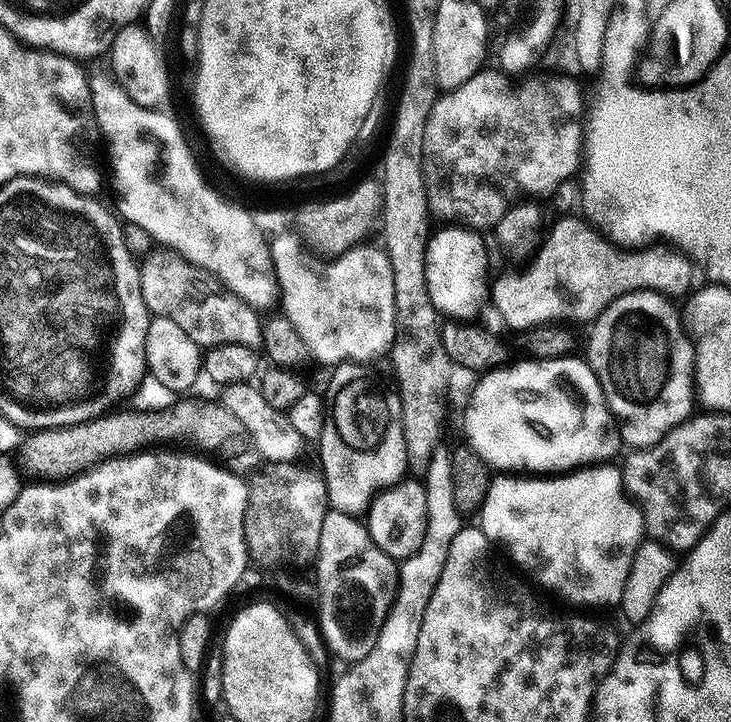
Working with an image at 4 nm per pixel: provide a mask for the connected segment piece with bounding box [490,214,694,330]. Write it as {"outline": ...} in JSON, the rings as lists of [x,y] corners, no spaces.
{"outline":[[[564,214],[559,219],[552,229],[547,229],[528,268],[491,281],[490,304],[510,327],[527,330],[553,322],[591,322],[614,298],[622,298],[622,294],[634,290],[660,292],[669,298],[684,298],[693,291],[694,265],[675,247],[641,246],[629,250],[613,244],[600,229],[593,228],[579,215]]]}

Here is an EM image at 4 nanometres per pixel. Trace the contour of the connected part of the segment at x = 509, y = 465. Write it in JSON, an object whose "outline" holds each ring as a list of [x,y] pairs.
{"outline":[[[573,354],[562,358],[554,358],[553,360],[523,358],[524,360],[518,361],[517,364],[510,365],[511,363],[509,363],[507,366],[493,368],[483,373],[477,379],[480,381],[472,388],[472,397],[468,400],[468,409],[464,412],[464,432],[468,435],[467,447],[475,450],[488,464],[489,468],[503,470],[508,474],[567,474],[577,468],[611,461],[613,459],[611,456],[619,448],[622,448],[618,421],[608,408],[606,398],[602,394],[602,386],[598,382],[594,370],[589,366],[587,359],[580,357],[579,360],[578,357],[579,355]]]}

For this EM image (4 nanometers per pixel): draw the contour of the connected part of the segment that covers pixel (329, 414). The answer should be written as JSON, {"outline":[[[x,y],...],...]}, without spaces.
{"outline":[[[351,362],[337,364],[331,369],[332,377],[328,384],[332,388],[340,389],[332,397],[327,397],[326,407],[323,409],[324,425],[318,441],[320,468],[324,471],[322,487],[327,492],[327,503],[335,511],[355,517],[367,513],[372,499],[382,490],[405,479],[409,471],[406,434],[402,430],[400,393],[395,387],[388,385],[387,388],[370,369],[371,367]]]}

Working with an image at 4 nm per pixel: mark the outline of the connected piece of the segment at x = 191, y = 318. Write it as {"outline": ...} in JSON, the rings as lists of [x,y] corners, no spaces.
{"outline":[[[154,250],[149,256],[143,257],[138,268],[138,283],[142,286],[142,298],[152,316],[170,318],[170,322],[176,323],[201,349],[207,350],[219,344],[237,344],[247,348],[260,348],[261,327],[260,318],[256,318],[253,305],[245,300],[239,300],[232,292],[229,292],[211,272],[196,268],[186,258],[182,258],[177,252],[171,250]]]}

